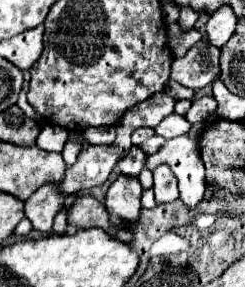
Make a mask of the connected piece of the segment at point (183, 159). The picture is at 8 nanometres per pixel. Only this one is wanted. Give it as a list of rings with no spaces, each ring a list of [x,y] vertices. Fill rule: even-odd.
[[[187,135],[175,137],[167,141],[159,153],[147,157],[147,167],[155,169],[155,165],[169,163],[173,173],[179,179],[179,185],[183,187],[183,197],[181,201],[187,207],[195,207],[207,189],[207,179],[205,179],[205,165],[201,161],[199,149],[195,143],[187,139]]]

